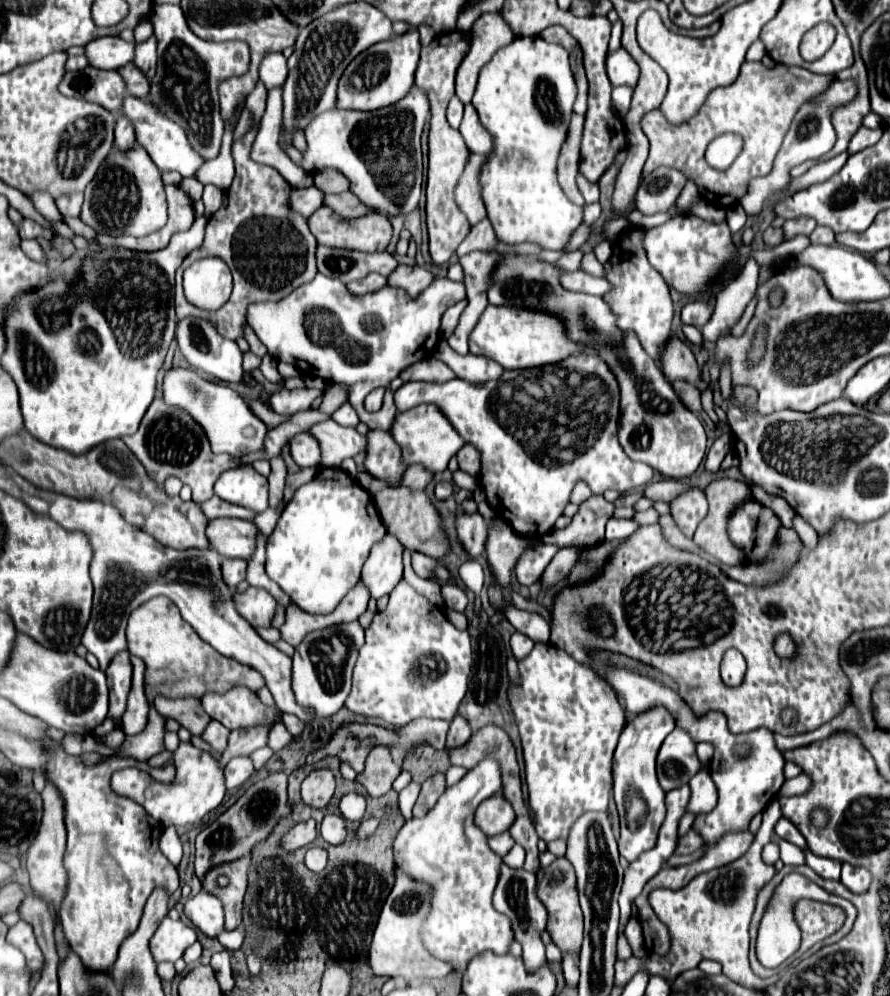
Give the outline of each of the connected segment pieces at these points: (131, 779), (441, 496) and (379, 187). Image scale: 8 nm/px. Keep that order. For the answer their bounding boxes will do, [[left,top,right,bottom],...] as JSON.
[[112,742,226,826],[434,480,454,500],[300,86,430,214]]

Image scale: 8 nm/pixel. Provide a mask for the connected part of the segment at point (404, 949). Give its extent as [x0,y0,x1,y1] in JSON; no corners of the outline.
[370,868,454,980]

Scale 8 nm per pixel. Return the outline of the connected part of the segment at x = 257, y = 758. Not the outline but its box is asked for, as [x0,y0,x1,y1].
[250,748,272,770]

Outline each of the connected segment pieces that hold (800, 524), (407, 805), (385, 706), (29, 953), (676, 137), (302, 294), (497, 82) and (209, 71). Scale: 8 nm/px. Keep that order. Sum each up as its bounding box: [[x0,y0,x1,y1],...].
[[792,516,818,548],[400,782,420,820],[346,580,472,726],[8,920,44,972],[642,62,826,208],[248,274,466,430],[472,36,584,250],[148,4,248,160]]

